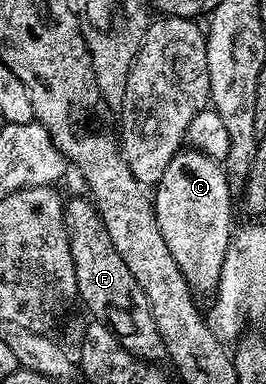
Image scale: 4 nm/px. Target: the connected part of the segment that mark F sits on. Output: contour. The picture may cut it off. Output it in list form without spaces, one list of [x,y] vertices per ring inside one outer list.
[[[68,198],[65,204],[65,227],[69,232],[69,246],[72,262],[75,263],[80,304],[85,304],[96,320],[108,325],[127,351],[131,351],[143,361],[164,362],[166,355],[163,339],[155,327],[147,295],[143,295],[143,287],[139,287],[135,275],[127,271],[127,263],[123,263],[119,251],[111,242],[96,206],[88,198]]]

